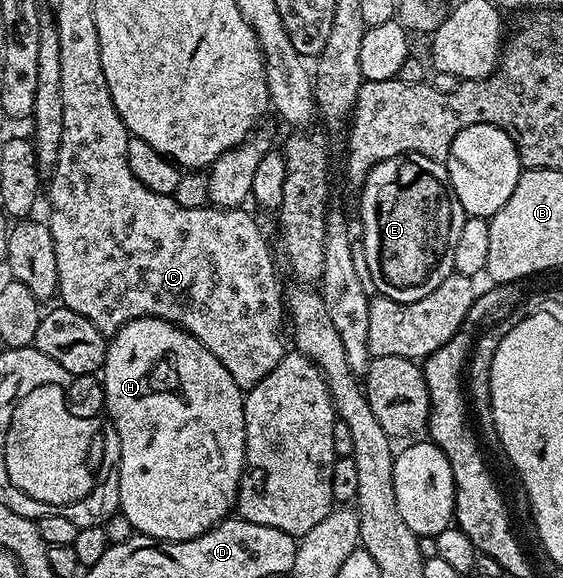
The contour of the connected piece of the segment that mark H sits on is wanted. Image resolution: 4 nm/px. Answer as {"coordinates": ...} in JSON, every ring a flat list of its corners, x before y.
{"coordinates":[[144,316,127,322,119,331,113,333,105,349,105,365,101,367,99,379,105,383,105,408,108,419,117,431,121,447,119,470,119,511,131,522,134,533,150,536,156,540,190,540,215,525,220,524,234,511,237,503,237,487,241,484,241,473,245,471,245,397,243,390,227,374,227,366,203,346,189,332,178,328,170,320,160,320,154,316]]}

